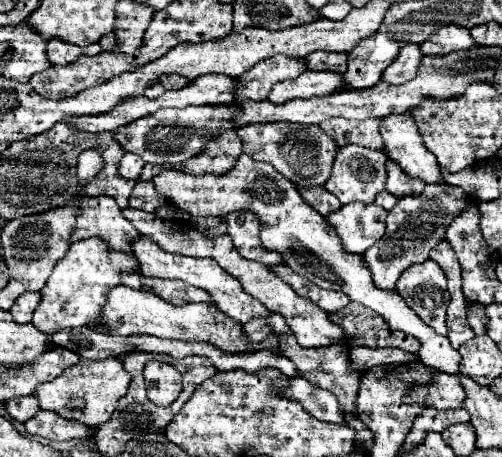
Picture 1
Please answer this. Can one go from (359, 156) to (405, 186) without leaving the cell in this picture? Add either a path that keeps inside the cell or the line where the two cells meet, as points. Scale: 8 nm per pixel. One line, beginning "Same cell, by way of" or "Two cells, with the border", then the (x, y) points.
Two cells, with the border (385, 189), (387, 182), (387, 172), (385, 165), (389, 159)

